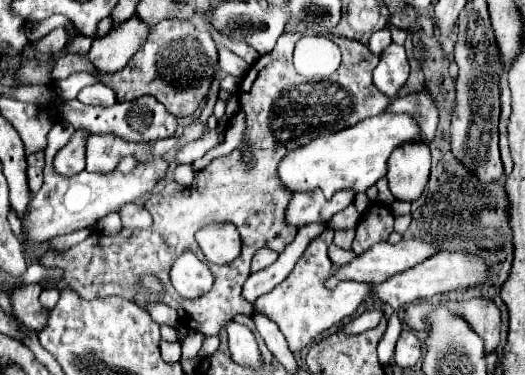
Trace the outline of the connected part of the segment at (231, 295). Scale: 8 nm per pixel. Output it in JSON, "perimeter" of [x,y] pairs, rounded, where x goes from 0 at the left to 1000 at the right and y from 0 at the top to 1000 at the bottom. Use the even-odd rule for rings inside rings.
{"perimeter":[[[543,85],[528,107],[520,139],[497,149],[455,224],[455,283],[470,315],[470,363],[478,379],[478,432],[459,432],[459,408],[448,400],[436,416],[406,427],[360,496],[314,496],[291,507],[276,539],[276,555],[291,576],[291,603],[280,613],[230,613],[219,629],[200,629],[177,619],[162,645],[135,656],[131,667],[90,667],[74,704],[86,715],[116,715],[120,741],[101,752],[78,752],[82,768],[139,768],[154,795],[181,800],[200,789],[234,789],[261,805],[257,768],[265,763],[265,731],[295,731],[314,757],[314,784],[291,795],[291,805],[310,805],[341,832],[345,869],[406,896],[421,875],[440,864],[448,837],[482,837],[482,811],[459,789],[463,752],[474,736],[478,688],[493,661],[516,661],[524,672],[543,667],[558,645],[566,613],[543,603],[543,555],[554,533],[554,512],[535,496],[528,469],[528,437],[558,389],[585,384],[619,347],[650,347],[672,336],[695,315],[726,304],[745,267],[718,245],[710,229],[710,187],[722,149],[707,144],[688,112],[638,96],[638,117],[650,128],[653,160],[634,213],[623,219],[581,219],[558,176],[562,85]],[[440,592],[463,645],[459,683],[440,704],[413,709],[398,704],[371,645],[371,619],[394,597]],[[352,667],[364,667],[383,688],[410,731],[406,773],[375,800],[356,800],[337,784],[326,763],[322,720]]]}

